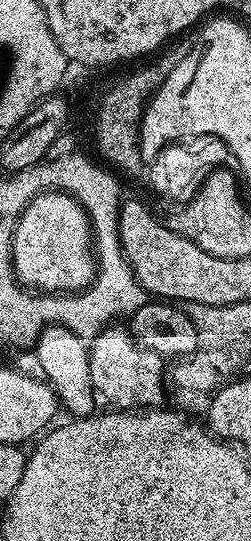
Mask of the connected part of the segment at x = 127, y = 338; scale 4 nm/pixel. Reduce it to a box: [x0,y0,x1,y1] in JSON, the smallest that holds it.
[89,327,167,411]

